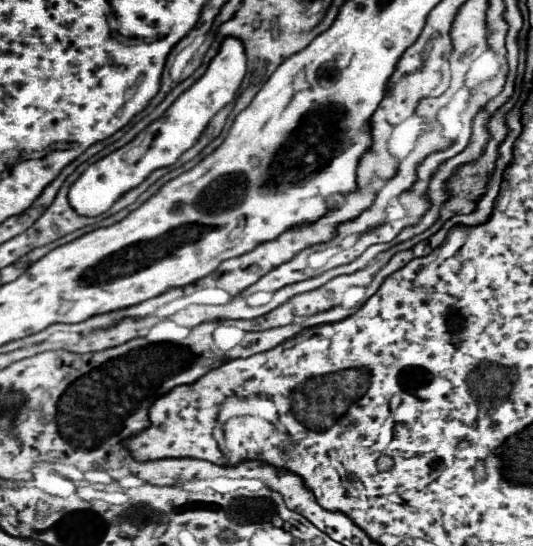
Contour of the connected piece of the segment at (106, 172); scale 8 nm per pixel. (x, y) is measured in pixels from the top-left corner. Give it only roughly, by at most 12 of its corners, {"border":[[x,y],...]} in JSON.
{"border":[[224,38],[202,78],[132,142],[70,186],[82,216],[192,148],[246,74],[238,38]]}

